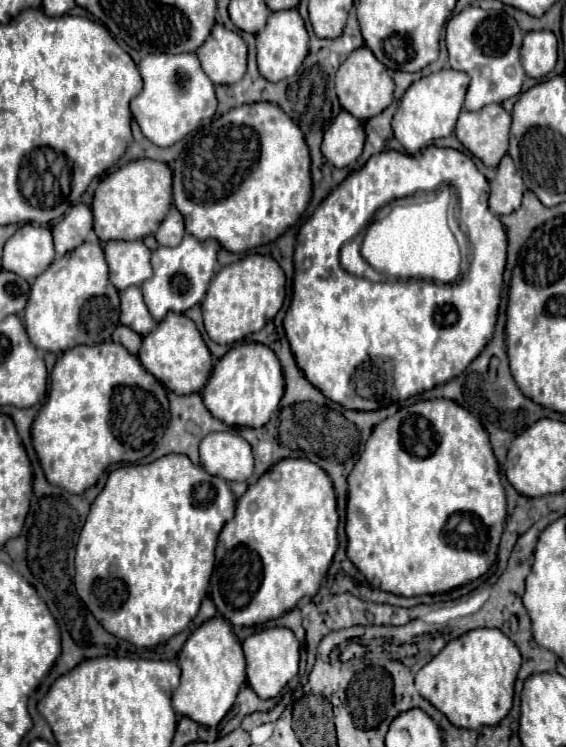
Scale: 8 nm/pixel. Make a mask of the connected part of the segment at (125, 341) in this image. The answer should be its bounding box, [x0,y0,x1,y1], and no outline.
[113,325,141,355]

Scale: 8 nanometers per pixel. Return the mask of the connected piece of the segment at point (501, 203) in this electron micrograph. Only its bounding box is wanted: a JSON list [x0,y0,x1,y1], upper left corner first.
[489,155,525,215]

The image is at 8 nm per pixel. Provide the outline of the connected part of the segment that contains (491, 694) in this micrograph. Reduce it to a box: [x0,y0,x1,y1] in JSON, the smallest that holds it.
[415,627,521,729]

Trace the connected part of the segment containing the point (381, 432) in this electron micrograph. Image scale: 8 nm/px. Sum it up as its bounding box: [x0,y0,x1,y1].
[347,399,507,595]

